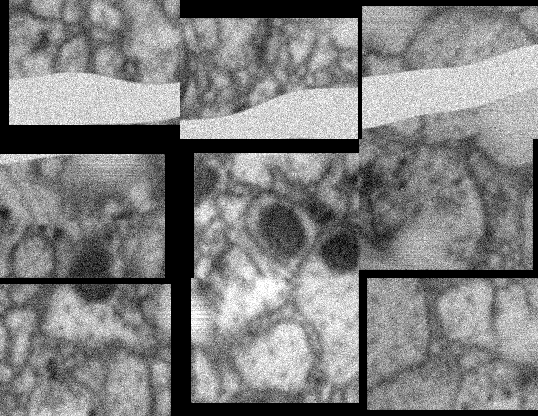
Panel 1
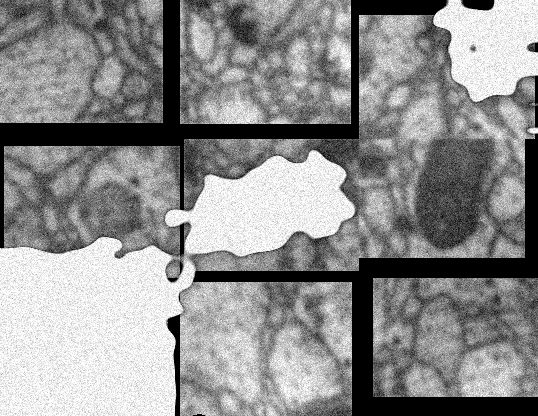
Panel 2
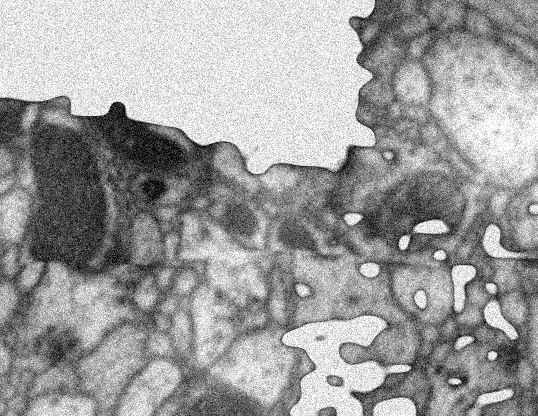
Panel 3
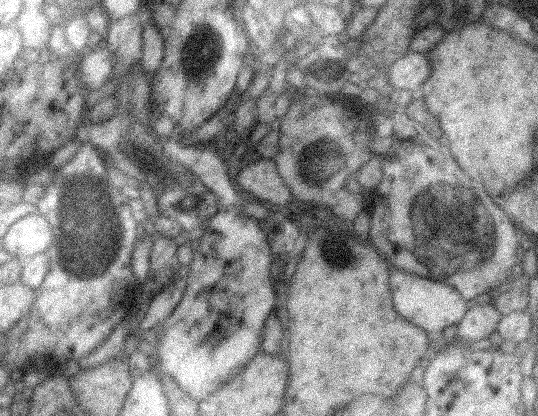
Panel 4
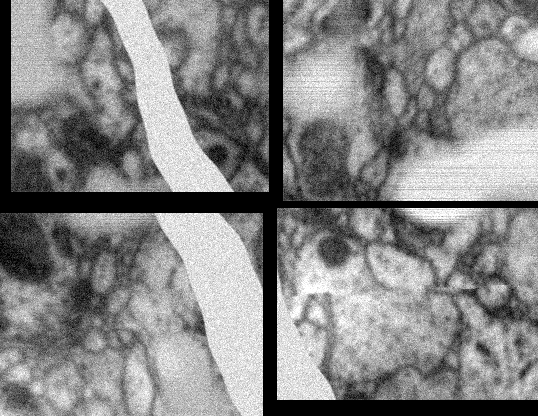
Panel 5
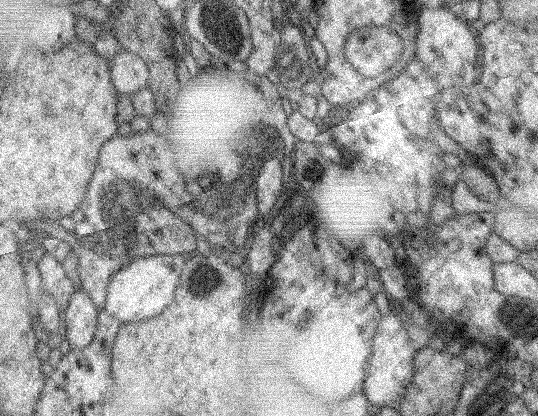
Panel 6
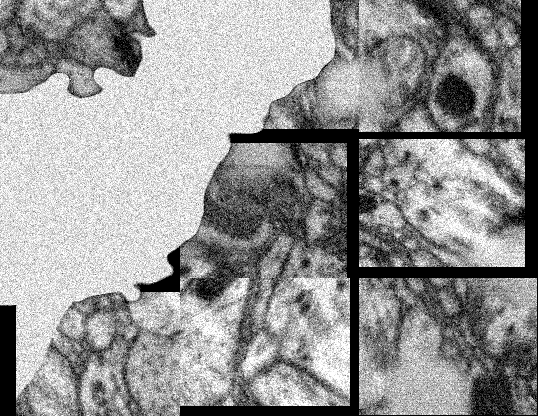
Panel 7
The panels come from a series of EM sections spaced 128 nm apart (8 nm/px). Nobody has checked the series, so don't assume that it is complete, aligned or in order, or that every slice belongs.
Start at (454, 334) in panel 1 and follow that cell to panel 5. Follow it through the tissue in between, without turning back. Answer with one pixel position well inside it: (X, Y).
(405, 275)

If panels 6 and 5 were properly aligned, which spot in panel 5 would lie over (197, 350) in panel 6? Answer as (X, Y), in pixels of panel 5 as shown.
(378, 318)

